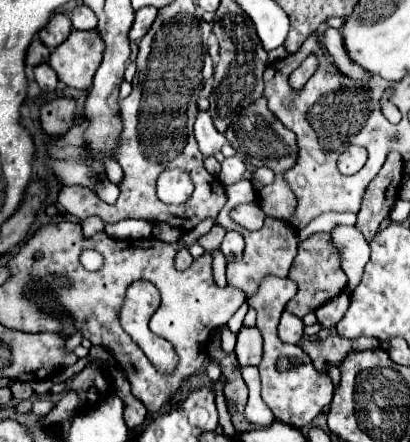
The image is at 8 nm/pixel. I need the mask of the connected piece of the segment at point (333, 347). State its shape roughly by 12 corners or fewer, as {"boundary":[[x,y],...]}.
{"boundary":[[341,335],[325,341],[307,339],[303,351],[313,367],[327,373],[341,367],[351,351],[377,349],[371,337],[345,339]]}

